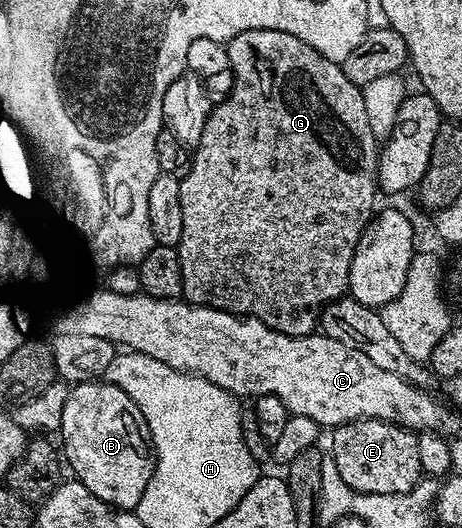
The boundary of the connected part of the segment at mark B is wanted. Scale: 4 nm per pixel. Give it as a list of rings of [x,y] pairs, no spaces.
[[[106,379],[78,382],[63,404],[57,433],[63,436],[61,453],[65,461],[67,456],[75,472],[72,474],[82,485],[89,487],[97,499],[120,511],[138,508],[155,471],[156,458],[145,419],[137,403],[133,403],[121,387],[110,385]]]

